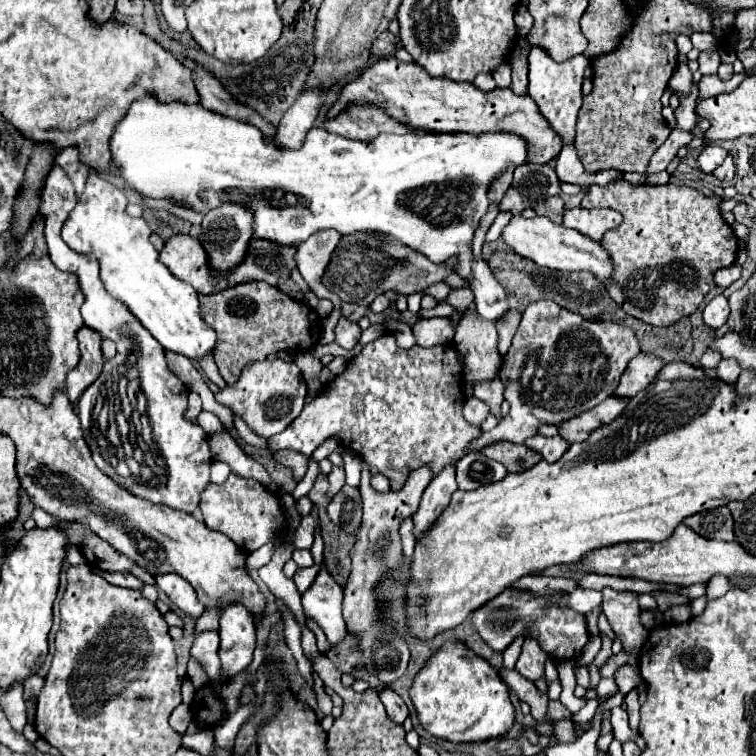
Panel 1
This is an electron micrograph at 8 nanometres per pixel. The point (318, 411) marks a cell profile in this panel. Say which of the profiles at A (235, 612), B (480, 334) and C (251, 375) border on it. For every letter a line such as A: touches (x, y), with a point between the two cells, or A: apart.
A: apart
B: touches (462, 372)
C: touches (289, 424)

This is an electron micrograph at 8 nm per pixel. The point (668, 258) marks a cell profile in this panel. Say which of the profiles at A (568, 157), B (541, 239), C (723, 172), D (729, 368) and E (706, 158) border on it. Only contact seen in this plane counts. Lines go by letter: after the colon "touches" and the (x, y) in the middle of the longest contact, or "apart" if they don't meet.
A: touches (606, 185)
B: touches (609, 260)
C: apart
D: apart
E: apart

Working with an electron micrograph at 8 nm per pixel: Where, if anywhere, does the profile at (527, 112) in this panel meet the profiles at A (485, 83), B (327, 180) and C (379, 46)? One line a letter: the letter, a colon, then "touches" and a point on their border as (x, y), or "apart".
A: touches (481, 89)
B: touches (487, 132)
C: touches (384, 57)

